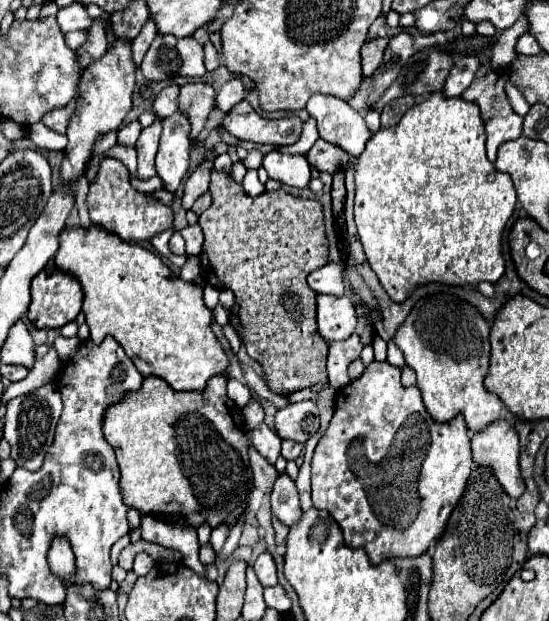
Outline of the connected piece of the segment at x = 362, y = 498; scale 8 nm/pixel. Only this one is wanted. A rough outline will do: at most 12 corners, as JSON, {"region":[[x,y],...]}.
{"region":[[373,361],[335,395],[313,507],[373,565],[439,539],[471,475]]}

